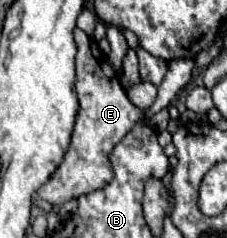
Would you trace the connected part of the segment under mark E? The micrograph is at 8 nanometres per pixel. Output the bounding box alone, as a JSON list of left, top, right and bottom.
[38,28,142,206]

